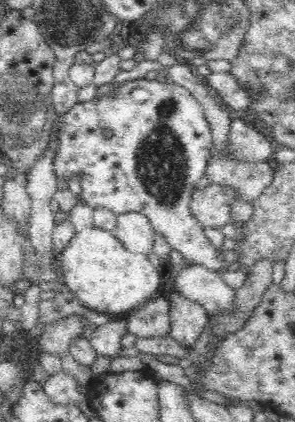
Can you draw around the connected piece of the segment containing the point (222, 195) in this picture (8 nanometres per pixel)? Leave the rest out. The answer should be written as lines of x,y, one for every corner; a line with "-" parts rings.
209,185
193,192
189,214
203,230
220,230
231,222
230,204
237,197
233,190
221,185

